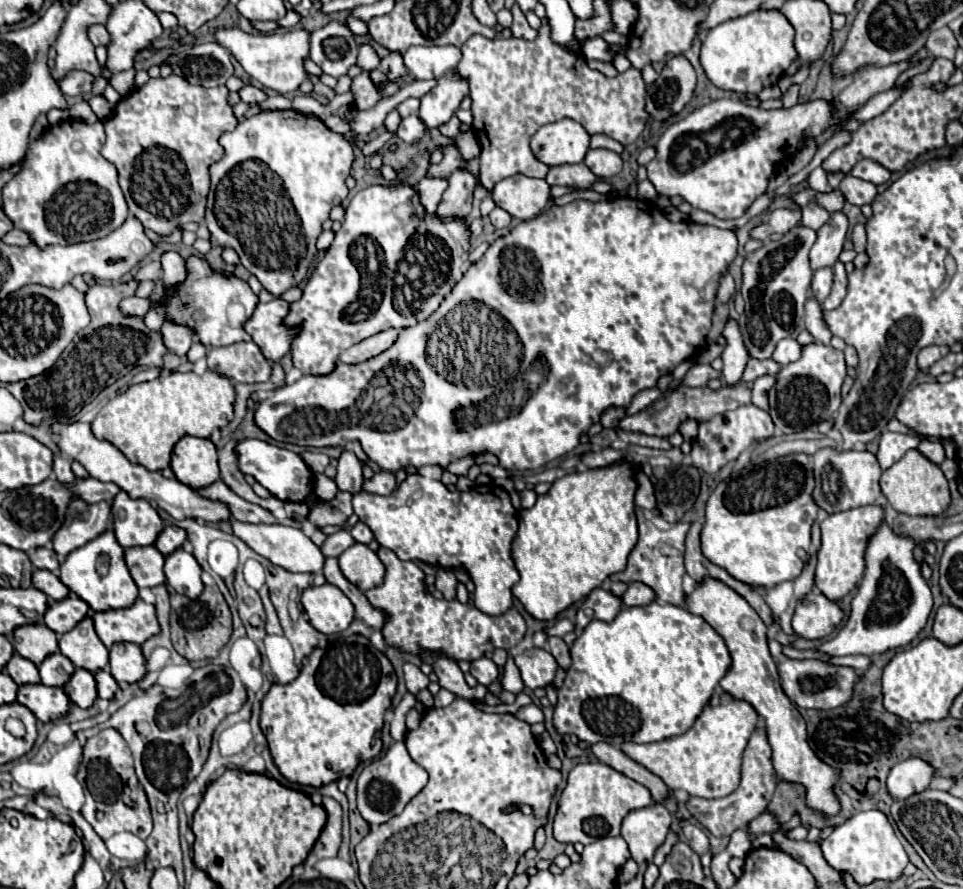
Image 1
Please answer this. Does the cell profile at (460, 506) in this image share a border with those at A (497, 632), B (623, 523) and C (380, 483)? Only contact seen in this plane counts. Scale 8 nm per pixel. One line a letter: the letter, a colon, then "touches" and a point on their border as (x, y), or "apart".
A: touches (396, 554)
B: touches (512, 557)
C: touches (379, 494)

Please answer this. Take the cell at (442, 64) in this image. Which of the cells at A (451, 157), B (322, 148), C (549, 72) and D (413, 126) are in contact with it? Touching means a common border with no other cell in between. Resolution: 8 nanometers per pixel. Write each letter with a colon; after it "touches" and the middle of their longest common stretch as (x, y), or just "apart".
A: apart
B: apart
C: touches (459, 58)
D: apart

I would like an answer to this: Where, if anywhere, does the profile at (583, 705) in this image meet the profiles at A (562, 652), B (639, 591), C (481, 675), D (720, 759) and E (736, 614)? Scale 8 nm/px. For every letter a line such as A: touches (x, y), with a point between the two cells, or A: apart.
A: touches (570, 658)
B: touches (640, 605)
C: apart
D: touches (666, 738)
E: touches (720, 638)

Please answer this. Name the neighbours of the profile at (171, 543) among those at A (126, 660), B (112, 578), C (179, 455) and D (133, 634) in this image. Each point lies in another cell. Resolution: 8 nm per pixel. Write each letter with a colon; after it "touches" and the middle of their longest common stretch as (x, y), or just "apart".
A: apart
B: apart
C: apart
D: apart

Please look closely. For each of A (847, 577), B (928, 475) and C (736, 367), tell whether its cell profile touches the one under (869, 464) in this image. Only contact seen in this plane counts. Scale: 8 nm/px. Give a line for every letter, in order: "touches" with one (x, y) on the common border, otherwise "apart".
A: touches (851, 508)
B: touches (880, 485)
C: apart

